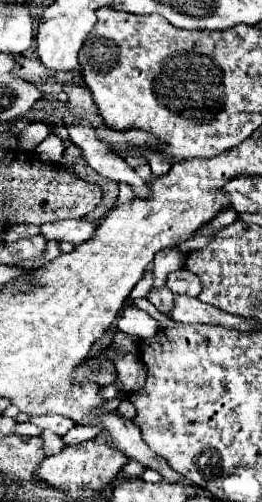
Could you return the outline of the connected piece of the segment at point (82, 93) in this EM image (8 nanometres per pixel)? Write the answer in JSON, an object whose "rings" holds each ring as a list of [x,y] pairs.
{"rings":[[[68,83],[68,85],[64,87],[64,93],[68,93],[68,97],[70,97],[68,105],[70,105],[76,113],[82,113],[82,111],[84,111],[84,113],[94,113],[94,111],[98,111],[96,105],[94,105],[92,93],[90,93],[88,89]]]}

